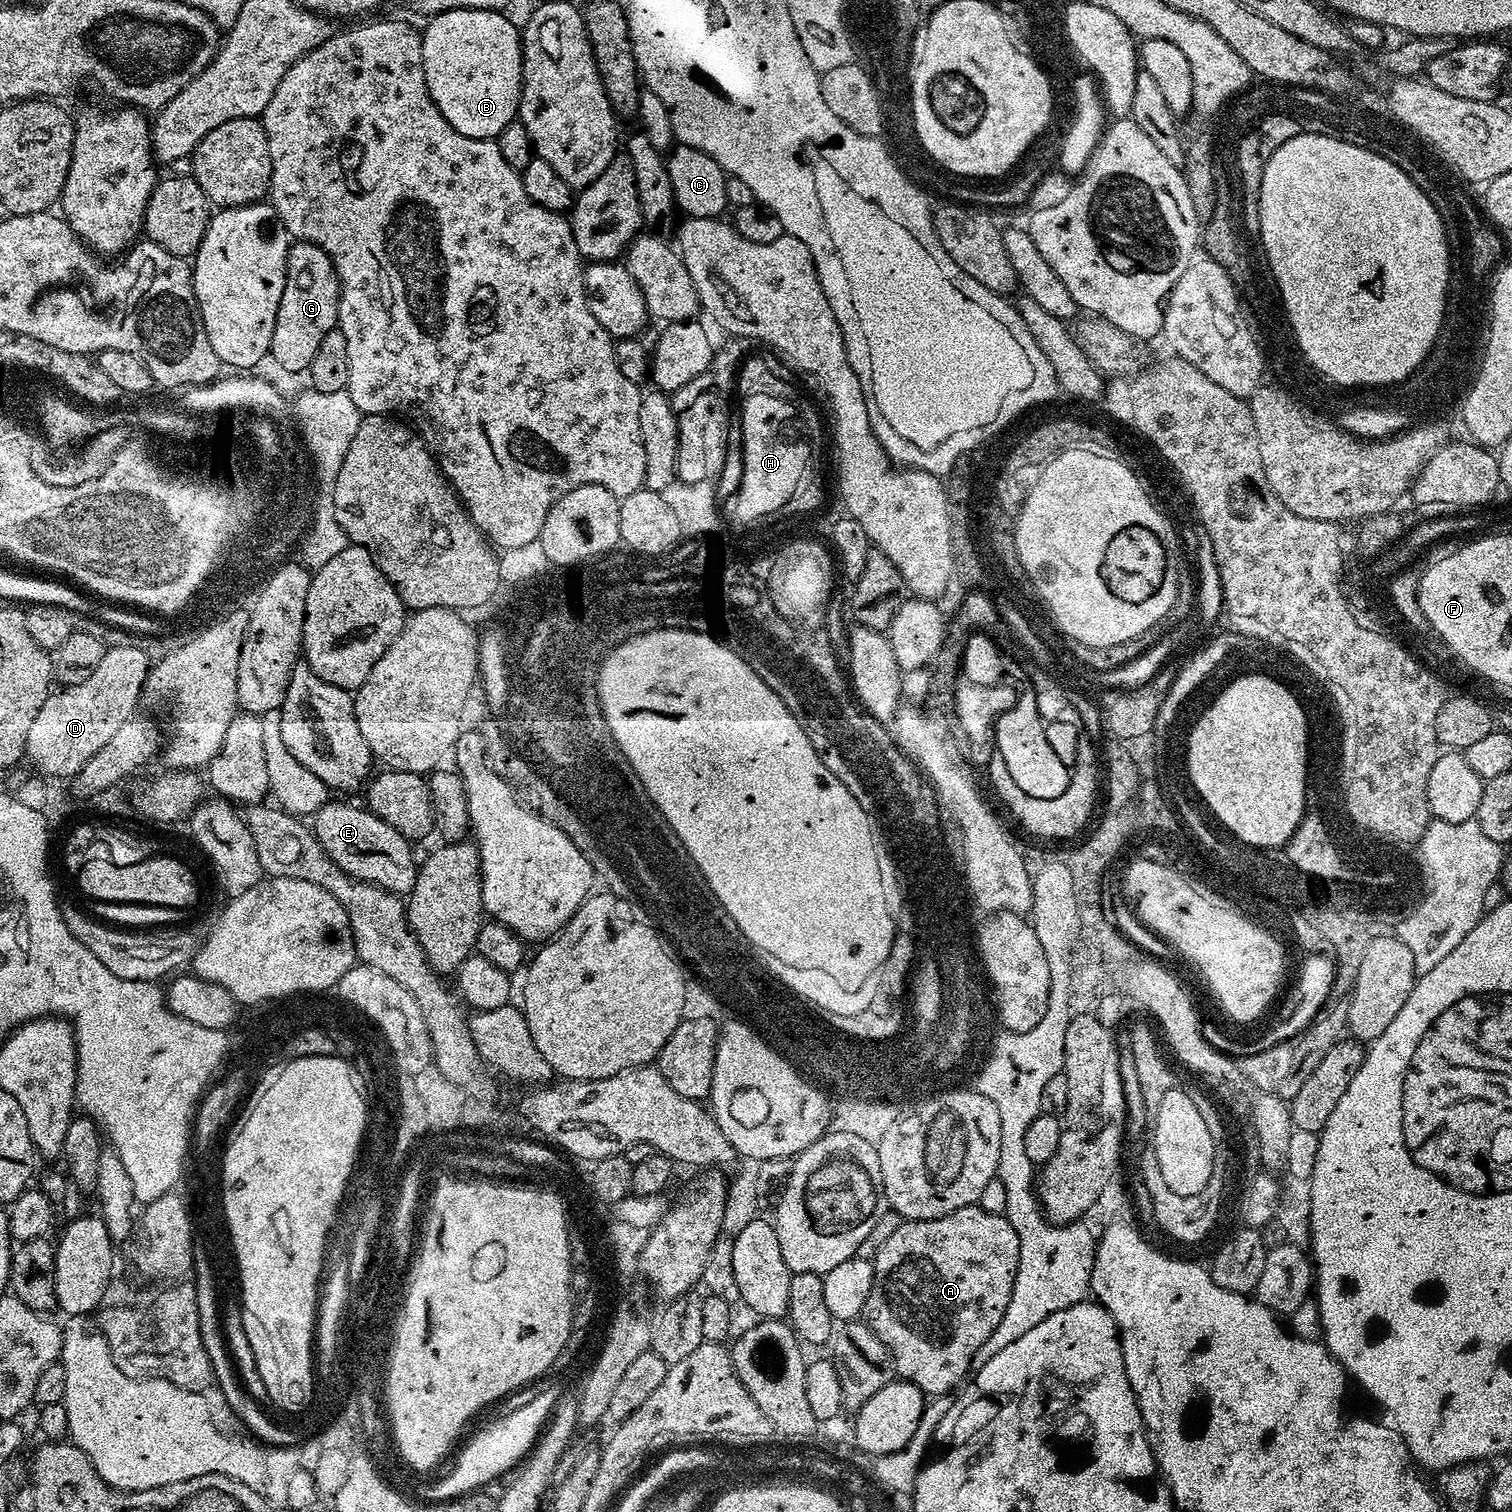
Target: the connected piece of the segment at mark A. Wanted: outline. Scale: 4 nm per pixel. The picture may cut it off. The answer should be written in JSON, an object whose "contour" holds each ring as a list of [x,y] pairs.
{"contour":[[[976,1204],[954,1210],[942,1218],[904,1220],[900,1223],[898,1230],[894,1230],[893,1236],[883,1244],[882,1250],[878,1250],[875,1260],[872,1261],[874,1286],[870,1290],[870,1298],[866,1298],[866,1306],[862,1313],[868,1327],[872,1328],[874,1334],[878,1334],[880,1341],[887,1346],[891,1363],[894,1365],[895,1375],[906,1381],[907,1384],[912,1384],[928,1398],[951,1393],[955,1389],[955,1384],[964,1375],[966,1375],[965,1377],[969,1375],[972,1359],[974,1354],[978,1354],[978,1348],[982,1346],[982,1342],[986,1342],[986,1338],[990,1338],[990,1334],[994,1334],[994,1330],[998,1330],[998,1322],[1002,1322],[1002,1314],[1006,1314],[1006,1306],[1010,1306],[1010,1294],[1014,1290],[1014,1278],[1018,1274],[1019,1261],[1020,1239],[1014,1226],[1010,1226],[1007,1216],[990,1214]]]}

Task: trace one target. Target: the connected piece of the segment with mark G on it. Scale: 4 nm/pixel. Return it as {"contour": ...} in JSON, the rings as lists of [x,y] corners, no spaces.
{"contour":[[[296,242],[288,250],[288,281],[282,290],[282,302],[278,302],[278,318],[274,322],[274,338],[271,353],[282,366],[284,374],[291,372],[307,373],[310,361],[314,358],[322,338],[337,327],[340,319],[340,280],[336,277],[336,267],[332,259],[317,244]]]}

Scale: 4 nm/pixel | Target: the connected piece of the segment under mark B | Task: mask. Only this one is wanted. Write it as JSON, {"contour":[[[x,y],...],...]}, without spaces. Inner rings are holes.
{"contour":[[[450,10],[431,17],[422,28],[422,62],[428,96],[442,118],[466,138],[495,140],[498,133],[517,119],[522,83],[522,36],[503,11]]]}

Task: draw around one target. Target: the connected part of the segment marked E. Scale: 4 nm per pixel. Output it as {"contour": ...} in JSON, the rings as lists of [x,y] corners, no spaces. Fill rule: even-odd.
{"contour":[[[324,803],[311,817],[310,827],[322,850],[346,874],[356,880],[364,880],[367,884],[377,884],[388,892],[411,892],[418,871],[411,853],[413,845],[399,830],[367,807]]]}

